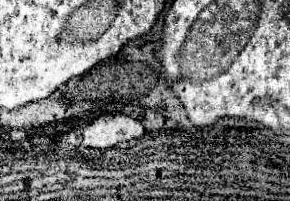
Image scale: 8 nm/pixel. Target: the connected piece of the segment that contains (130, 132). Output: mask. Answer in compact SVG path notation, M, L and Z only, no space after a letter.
M106 114L92 120L86 128L82 128L84 146L92 148L108 148L122 140L140 138L142 134L144 134L142 122L126 114Z

